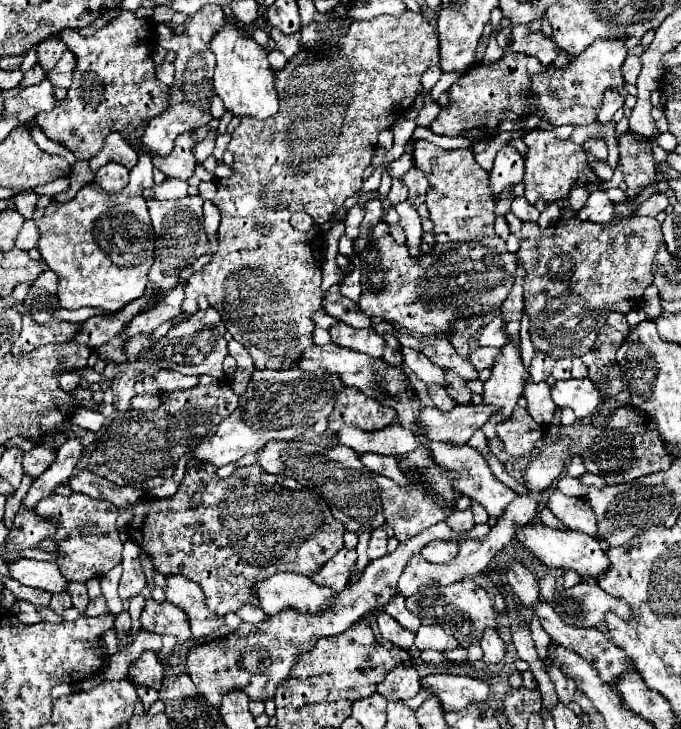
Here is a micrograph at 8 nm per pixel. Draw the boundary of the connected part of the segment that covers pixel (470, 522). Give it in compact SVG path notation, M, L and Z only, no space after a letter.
M456 510L452 512L448 518L446 518L446 524L456 530L456 532L466 532L474 526L474 516L472 516L472 510Z

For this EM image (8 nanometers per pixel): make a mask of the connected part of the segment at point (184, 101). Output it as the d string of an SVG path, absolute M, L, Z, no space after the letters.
M206 4L202 6L196 14L192 14L186 22L188 30L182 36L176 36L170 32L170 28L166 24L158 24L154 34L156 34L156 44L166 48L166 50L174 50L176 52L176 60L174 60L174 68L176 68L176 76L174 76L174 84L170 86L168 92L168 100L170 100L170 108L150 120L150 124L144 130L142 136L142 144L146 146L148 152L152 154L170 154L172 144L176 140L178 134L200 128L202 124L208 124L212 120L210 114L210 98L214 96L214 88L212 88L212 74L214 74L214 54L208 50L208 42L210 38L220 30L220 26L226 22L226 16L222 12L220 6L216 4Z

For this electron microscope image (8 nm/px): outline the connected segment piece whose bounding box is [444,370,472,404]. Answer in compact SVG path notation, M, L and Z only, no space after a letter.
M446 370L444 374L446 374L446 380L448 380L450 386L452 386L450 394L454 396L454 400L460 402L460 404L468 404L470 398L472 398L472 392L466 388L466 382L464 382L460 376L456 376L452 370Z

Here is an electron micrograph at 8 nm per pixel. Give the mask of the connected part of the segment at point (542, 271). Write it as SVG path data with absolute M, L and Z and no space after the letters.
M632 216L618 224L594 224L568 218L544 230L536 222L522 222L516 256L526 272L524 310L530 318L530 338L534 348L546 352L552 360L584 356L592 348L596 334L612 310L628 314L642 304L642 294L652 284L652 260L662 244L664 238L656 218Z

